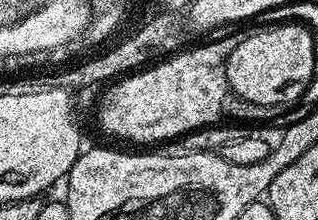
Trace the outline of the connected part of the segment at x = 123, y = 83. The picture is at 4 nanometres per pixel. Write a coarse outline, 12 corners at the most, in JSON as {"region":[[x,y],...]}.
{"region":[[238,35],[104,87],[97,122],[134,147],[222,121]]}

